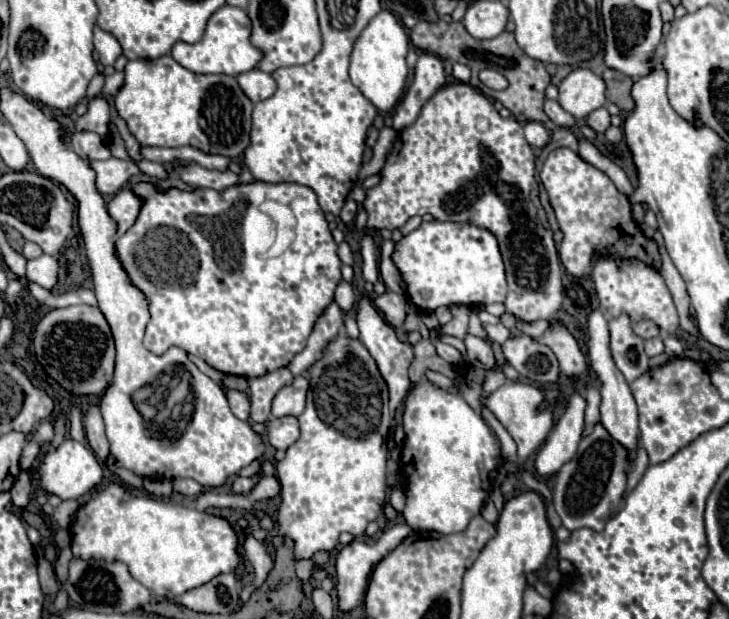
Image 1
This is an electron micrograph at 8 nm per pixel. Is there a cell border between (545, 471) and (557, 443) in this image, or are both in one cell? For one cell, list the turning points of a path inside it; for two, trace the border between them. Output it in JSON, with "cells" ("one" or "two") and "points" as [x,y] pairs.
{"cells":"one","points":[[549,457]]}

